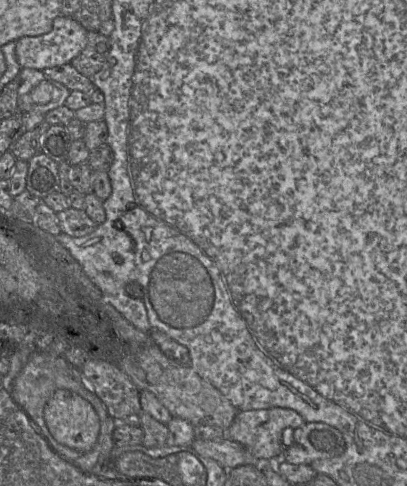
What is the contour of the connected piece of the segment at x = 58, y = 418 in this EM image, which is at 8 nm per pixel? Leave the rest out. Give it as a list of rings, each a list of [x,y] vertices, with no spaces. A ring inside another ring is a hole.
[[[72,391],[54,392],[44,407],[44,420],[51,435],[73,450],[88,452],[98,440],[97,412],[90,402]]]

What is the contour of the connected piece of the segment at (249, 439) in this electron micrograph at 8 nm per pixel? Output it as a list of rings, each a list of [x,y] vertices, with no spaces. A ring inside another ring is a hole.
[[[268,408],[238,411],[231,426],[226,430],[226,436],[243,445],[258,463],[276,462],[282,457],[285,446],[282,434],[286,428],[299,428],[305,424],[303,417],[288,408]]]

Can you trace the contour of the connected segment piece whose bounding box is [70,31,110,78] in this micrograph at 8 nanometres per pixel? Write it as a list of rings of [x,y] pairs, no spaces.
[[[88,31],[85,48],[70,64],[80,74],[91,78],[102,68],[109,50],[110,42],[108,37],[105,37],[98,31]]]

